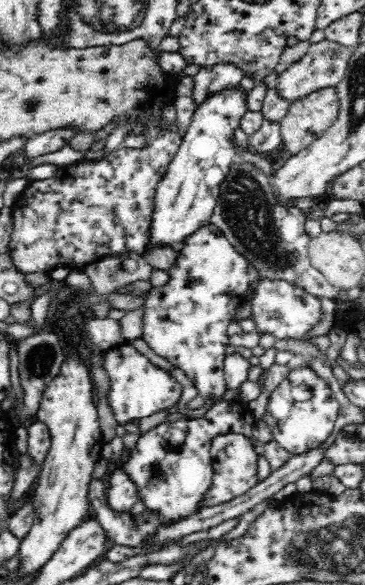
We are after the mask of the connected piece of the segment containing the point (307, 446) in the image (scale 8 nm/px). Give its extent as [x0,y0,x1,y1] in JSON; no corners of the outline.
[262,365,340,455]

